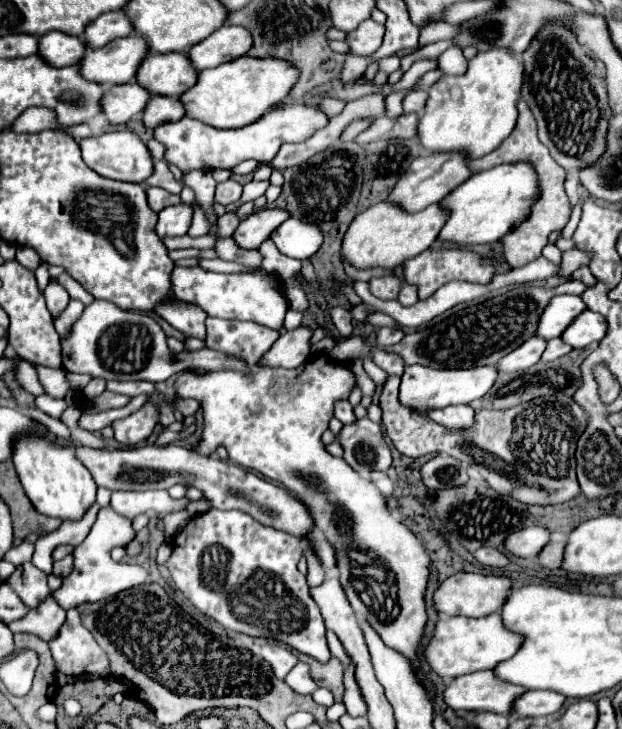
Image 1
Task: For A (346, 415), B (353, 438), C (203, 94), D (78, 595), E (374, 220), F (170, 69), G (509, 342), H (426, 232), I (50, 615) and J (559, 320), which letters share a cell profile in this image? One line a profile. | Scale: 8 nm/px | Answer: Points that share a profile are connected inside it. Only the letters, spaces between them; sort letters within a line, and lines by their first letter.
A
B
C
D
E H
F
G
I
J

